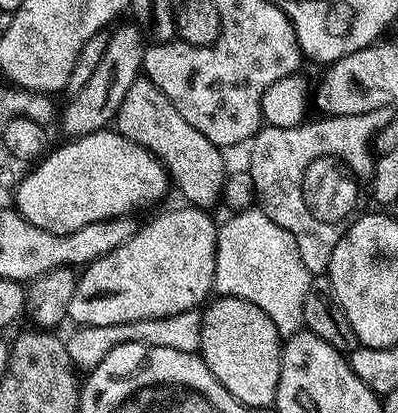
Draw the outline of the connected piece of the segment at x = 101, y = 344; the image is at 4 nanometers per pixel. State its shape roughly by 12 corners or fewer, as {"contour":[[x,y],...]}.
{"contour":[[201,312],[77,326],[65,345],[73,367],[92,370],[127,342],[197,352]]}

